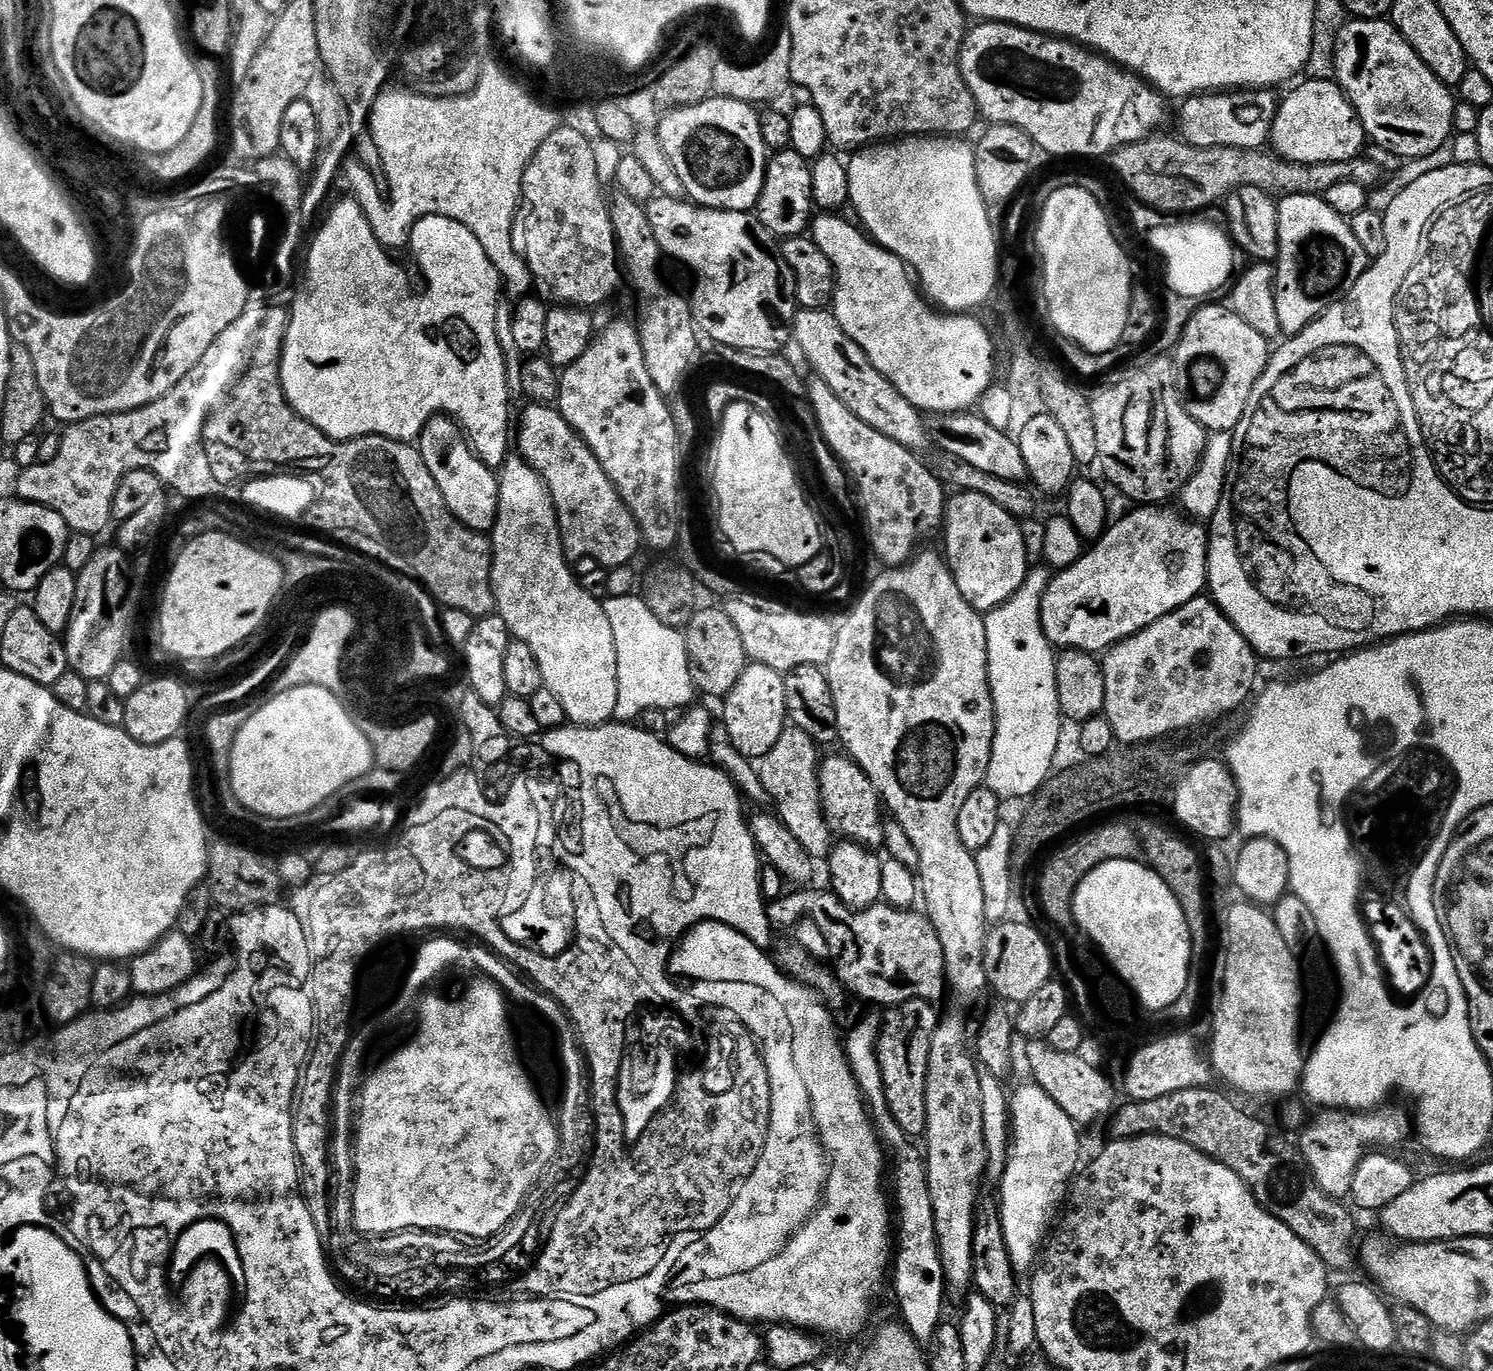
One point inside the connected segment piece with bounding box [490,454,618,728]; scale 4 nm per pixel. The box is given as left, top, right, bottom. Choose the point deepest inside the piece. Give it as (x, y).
(542, 602)

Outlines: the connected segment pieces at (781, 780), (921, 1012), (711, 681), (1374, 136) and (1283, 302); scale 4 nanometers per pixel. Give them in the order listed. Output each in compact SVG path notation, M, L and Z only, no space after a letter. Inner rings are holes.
M791 726L785 727L782 738L774 742L774 750L758 761L758 771L762 786L770 794L775 815L806 846L806 850L814 858L824 858L834 847L834 833L828 827L824 817L824 807L820 801L820 762L816 756L818 745L802 730Z
M907 1000L901 1004L889 1007L883 1013L884 1025L880 1031L878 1042L878 1062L882 1062L882 1082L886 1082L886 1098L898 1126L910 1138L923 1137L926 1126L926 1074L928 1073L928 1059L932 1045L932 1031L938 1023L938 1012L926 1000Z
M723 607L702 609L701 612L693 612L692 619L683 629L683 634L695 691L700 694L705 692L706 695L717 698L728 696L730 690L738 686L738 678L742 678L744 669L750 663L746 646L742 646L742 637L738 635L734 622L730 622Z
M1349 19L1349 24L1340 28L1336 36L1336 73L1334 79L1346 93L1362 122L1367 139L1373 144L1385 147L1405 161L1420 160L1423 156L1432 156L1440 147L1449 143L1453 135L1452 119L1458 103L1453 89L1441 82L1414 54L1410 42L1402 38L1400 31L1392 25L1391 19L1361 20Z
M1285 196L1277 203L1278 210L1278 254L1276 269L1276 305L1281 333L1291 338L1310 326L1331 306L1332 301L1349 292L1362 278L1369 266L1370 258L1358 238L1354 238L1351 223L1339 216L1328 203L1319 196Z

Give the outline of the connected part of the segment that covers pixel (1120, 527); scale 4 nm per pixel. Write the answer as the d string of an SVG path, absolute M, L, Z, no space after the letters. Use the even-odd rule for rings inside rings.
M1136 506L1133 509L1117 524L1107 525L1104 535L1091 545L1092 552L1085 551L1078 562L1057 571L1048 583L1040 617L1046 638L1057 649L1103 654L1118 642L1158 622L1158 618L1186 606L1186 602L1197 599L1205 591L1209 529L1187 515L1171 512L1168 506Z

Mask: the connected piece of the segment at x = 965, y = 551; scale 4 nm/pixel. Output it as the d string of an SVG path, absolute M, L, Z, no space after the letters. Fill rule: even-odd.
M957 491L953 496L956 497L947 501L942 521L943 551L946 553L948 569L958 582L958 590L962 590L962 598L966 598L966 602L970 602L970 606L974 606L977 612L987 614L999 604L1005 604L1028 577L1028 544L1024 541L1023 530L1020 529L1021 521L1002 510L998 502L990 502L990 498L977 492Z

